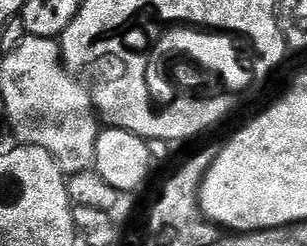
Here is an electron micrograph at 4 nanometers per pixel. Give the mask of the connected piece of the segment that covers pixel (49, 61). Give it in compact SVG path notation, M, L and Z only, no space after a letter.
M27 35L20 49L22 56L22 137L23 144L35 144L54 156L67 177L89 172L94 166L96 138L100 131L100 117L94 106L91 89L74 80L75 73L62 63L62 50L57 39L49 40Z

